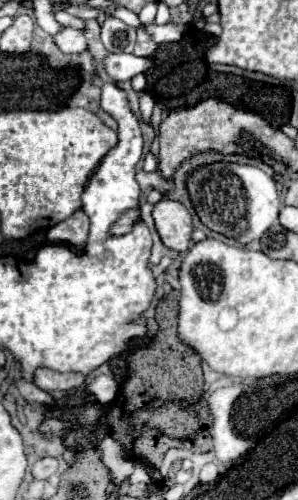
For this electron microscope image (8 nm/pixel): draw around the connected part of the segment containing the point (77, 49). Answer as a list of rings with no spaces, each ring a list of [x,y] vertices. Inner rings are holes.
[[[64,28],[60,34],[54,36],[54,44],[64,52],[64,54],[82,54],[88,50],[86,36],[82,30],[74,28]]]

